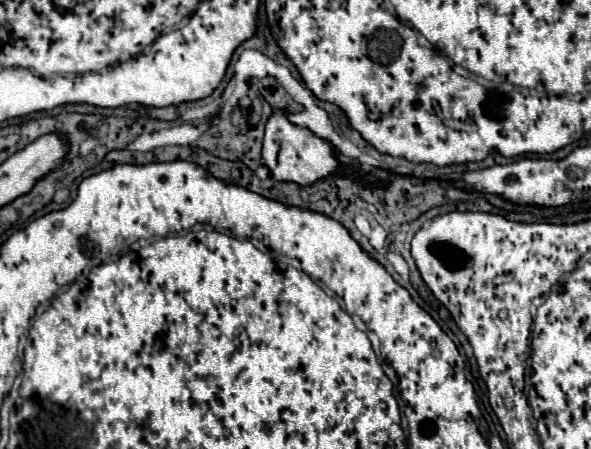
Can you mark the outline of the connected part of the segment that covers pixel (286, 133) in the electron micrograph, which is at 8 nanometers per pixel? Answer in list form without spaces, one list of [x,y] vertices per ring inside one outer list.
[[[282,112],[272,114],[266,124],[262,158],[276,180],[296,182],[302,186],[314,184],[316,180],[320,180],[328,174],[336,174],[336,172],[342,174],[344,172],[334,156],[334,148],[328,142],[324,142],[322,138],[312,134],[308,128],[300,128],[300,126],[288,122],[286,114],[282,114]]]

